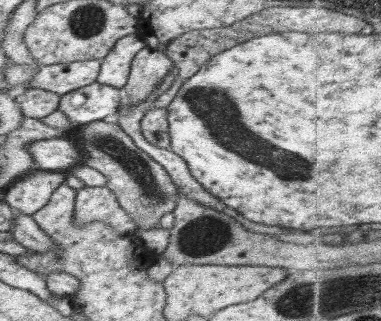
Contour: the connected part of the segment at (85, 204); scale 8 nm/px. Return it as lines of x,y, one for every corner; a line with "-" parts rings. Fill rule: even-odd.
84,186
75,190
72,225
104,223
120,235
133,234
134,221
122,211
115,195
106,187

